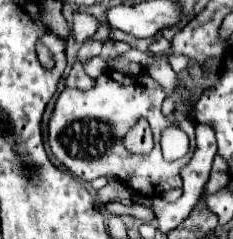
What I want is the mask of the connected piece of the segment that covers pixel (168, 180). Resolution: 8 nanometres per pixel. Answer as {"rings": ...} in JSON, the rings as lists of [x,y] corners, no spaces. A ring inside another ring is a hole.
{"rings":[[[114,70],[104,72],[102,76],[96,78],[94,88],[86,92],[66,88],[58,96],[50,122],[48,122],[48,146],[60,164],[64,164],[72,174],[76,174],[78,178],[86,182],[92,182],[98,176],[114,174],[122,182],[132,184],[134,190],[148,196],[158,196],[166,190],[182,188],[180,170],[184,168],[186,160],[194,152],[194,124],[182,114],[166,116],[168,122],[164,122],[164,116],[160,112],[162,100],[164,100],[162,86],[154,82],[148,74],[126,76]],[[140,116],[144,116],[150,122],[152,132],[154,132],[154,150],[150,154],[130,154],[122,148],[122,142],[120,142],[126,130]],[[168,124],[182,128],[190,136],[190,152],[184,160],[178,160],[176,164],[166,162],[162,158],[160,136],[164,132],[164,126]]]}

